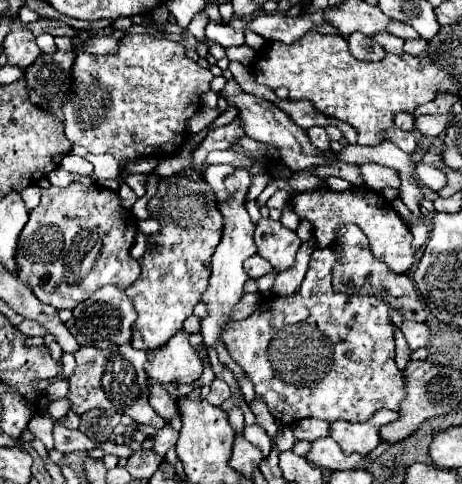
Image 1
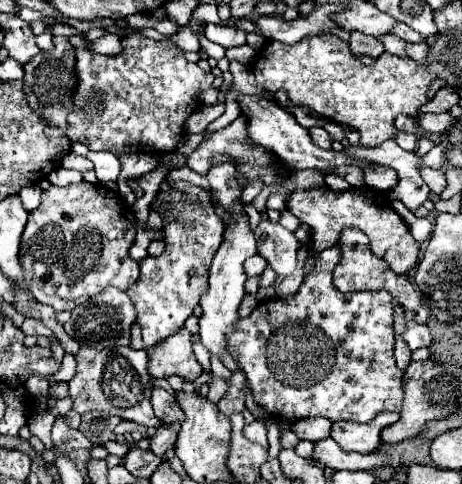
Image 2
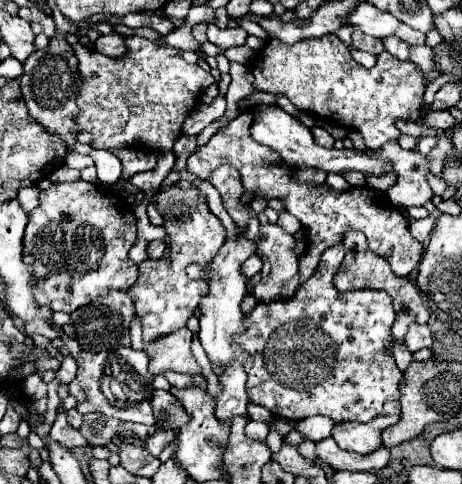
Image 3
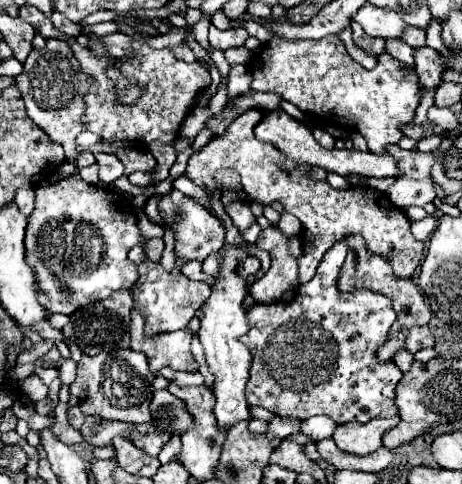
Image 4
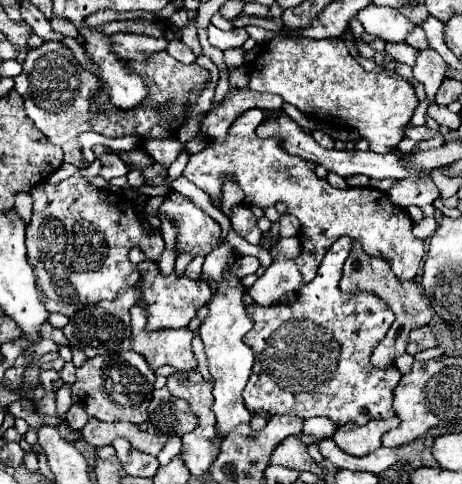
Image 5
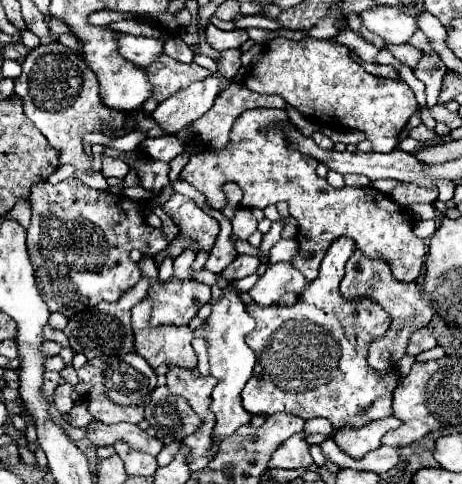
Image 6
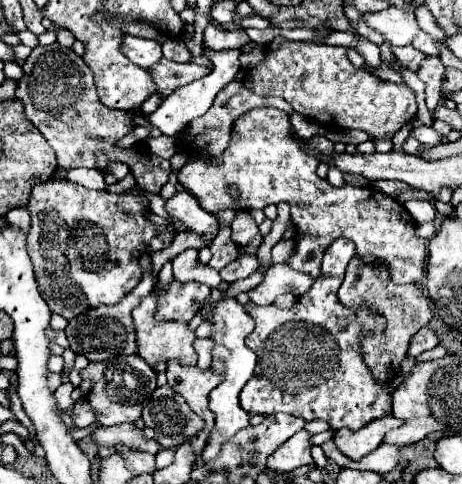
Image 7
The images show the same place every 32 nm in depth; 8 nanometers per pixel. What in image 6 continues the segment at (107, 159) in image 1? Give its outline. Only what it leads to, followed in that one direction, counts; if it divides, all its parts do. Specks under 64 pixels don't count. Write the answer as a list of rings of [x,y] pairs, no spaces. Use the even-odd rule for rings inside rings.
[[[104,160],[102,162],[102,174],[104,174],[104,178],[110,178],[110,176],[124,178],[128,172],[130,172],[128,164],[124,164],[120,160]]]

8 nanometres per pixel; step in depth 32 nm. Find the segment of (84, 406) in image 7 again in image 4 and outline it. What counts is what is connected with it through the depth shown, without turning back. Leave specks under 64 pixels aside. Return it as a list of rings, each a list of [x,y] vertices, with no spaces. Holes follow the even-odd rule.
[[[72,406],[72,408],[68,408],[68,422],[70,422],[72,428],[80,430],[82,424],[84,424],[84,420],[86,420],[86,414],[80,410],[80,406]]]

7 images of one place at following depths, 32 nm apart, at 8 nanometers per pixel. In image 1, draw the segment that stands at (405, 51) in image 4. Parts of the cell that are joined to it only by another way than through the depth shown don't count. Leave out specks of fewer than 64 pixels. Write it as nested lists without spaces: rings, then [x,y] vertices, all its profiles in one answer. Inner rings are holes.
[[[384,32],[384,34],[380,34],[380,36],[374,36],[374,40],[380,42],[380,46],[382,46],[386,52],[390,52],[390,54],[398,54],[398,56],[404,54],[404,50],[402,50],[404,40],[400,40],[400,38],[396,38],[396,36],[388,34],[388,32]]]

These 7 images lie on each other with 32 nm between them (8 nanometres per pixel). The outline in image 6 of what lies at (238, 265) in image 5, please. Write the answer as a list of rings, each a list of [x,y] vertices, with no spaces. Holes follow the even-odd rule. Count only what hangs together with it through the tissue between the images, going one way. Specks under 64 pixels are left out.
[[[236,256],[236,260],[222,270],[222,278],[230,280],[238,280],[238,278],[246,278],[250,274],[254,274],[260,266],[260,260],[256,256]]]

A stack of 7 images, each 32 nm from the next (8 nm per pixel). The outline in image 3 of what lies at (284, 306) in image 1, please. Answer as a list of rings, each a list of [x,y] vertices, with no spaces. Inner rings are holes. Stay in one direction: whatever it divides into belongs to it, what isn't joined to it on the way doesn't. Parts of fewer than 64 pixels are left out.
[[[342,242],[328,248],[320,258],[314,276],[300,284],[290,300],[256,304],[256,308],[244,318],[248,324],[244,336],[234,336],[234,340],[244,344],[244,350],[248,352],[246,392],[250,402],[268,408],[274,416],[304,420],[308,416],[322,414],[334,422],[370,422],[376,416],[390,416],[400,412],[398,382],[402,380],[402,372],[398,370],[394,358],[384,354],[384,348],[392,338],[390,328],[396,320],[392,300],[386,292],[336,290],[334,276],[344,260],[344,250],[346,248]]]

